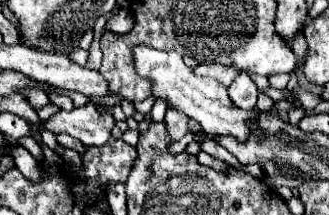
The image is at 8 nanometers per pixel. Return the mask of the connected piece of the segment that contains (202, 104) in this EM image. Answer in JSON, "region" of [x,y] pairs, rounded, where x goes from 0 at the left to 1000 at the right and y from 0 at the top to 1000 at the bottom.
{"region":[[[413,214],[407,223],[407,316],[419,335],[419,353],[444,363],[462,381],[462,447],[474,465],[498,465],[517,502],[535,502],[559,530],[571,530],[578,549],[590,549],[620,614],[650,623],[650,633],[705,633],[717,651],[748,660],[766,614],[784,595],[784,512],[736,512],[717,502],[705,484],[705,465],[693,456],[687,400],[675,400],[669,381],[644,372],[644,363],[614,363],[596,353],[590,326],[578,326],[553,260],[535,242],[492,242],[492,233],[468,233],[456,214]]]}

